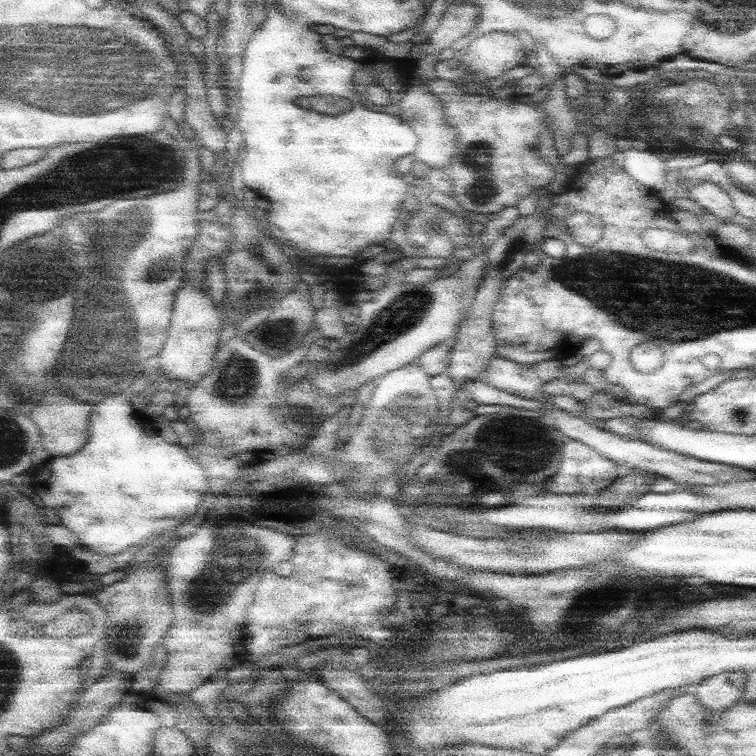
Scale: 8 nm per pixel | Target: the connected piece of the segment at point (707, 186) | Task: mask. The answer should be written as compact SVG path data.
M703 182L699 186L691 188L689 194L701 208L705 208L707 212L721 216L721 218L729 218L735 212L735 206L731 204L731 196L729 192L723 190L723 186L717 186L713 182Z

